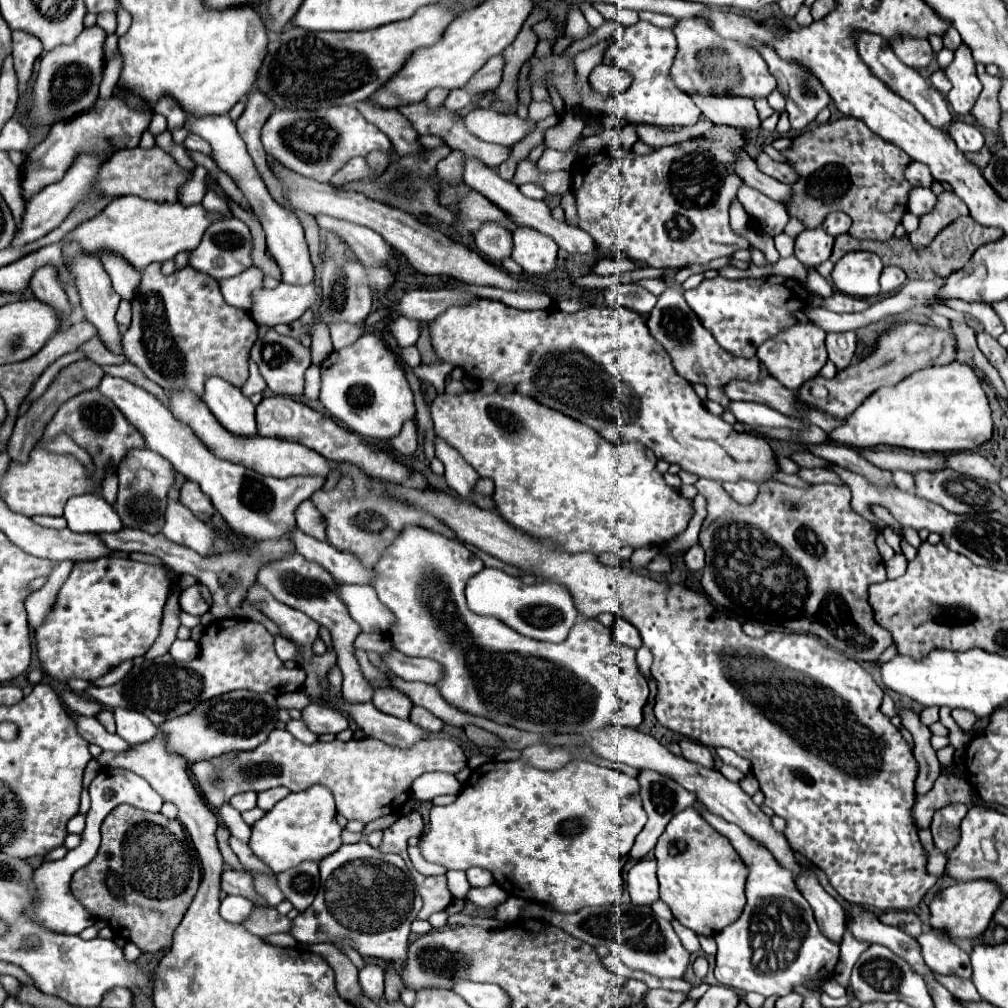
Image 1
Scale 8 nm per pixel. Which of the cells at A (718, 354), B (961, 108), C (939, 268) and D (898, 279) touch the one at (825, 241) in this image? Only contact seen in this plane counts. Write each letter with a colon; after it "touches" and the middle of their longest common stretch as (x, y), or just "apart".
A: apart
B: apart
C: touches (832, 248)
D: apart

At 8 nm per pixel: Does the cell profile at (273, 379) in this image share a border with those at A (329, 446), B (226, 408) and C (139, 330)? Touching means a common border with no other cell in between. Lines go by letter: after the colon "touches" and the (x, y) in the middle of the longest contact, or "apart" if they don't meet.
A: touches (284, 395)
B: apart
C: touches (251, 346)

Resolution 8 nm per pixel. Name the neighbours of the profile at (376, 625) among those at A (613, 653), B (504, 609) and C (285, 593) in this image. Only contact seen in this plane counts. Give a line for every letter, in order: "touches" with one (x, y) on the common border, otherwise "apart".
A: touches (385, 606)
B: apart
C: touches (348, 609)

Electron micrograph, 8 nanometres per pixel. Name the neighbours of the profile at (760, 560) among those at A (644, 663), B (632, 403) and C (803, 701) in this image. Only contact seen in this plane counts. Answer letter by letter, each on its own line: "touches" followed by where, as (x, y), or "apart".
A: apart
B: touches (710, 479)
C: touches (828, 643)

